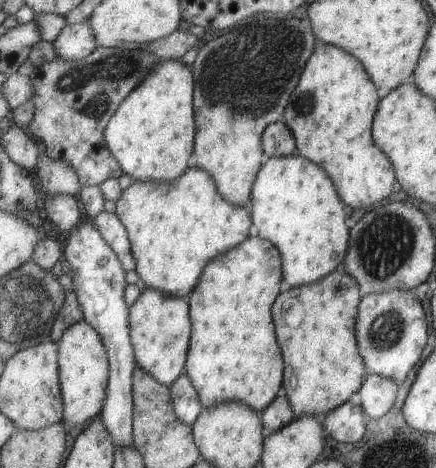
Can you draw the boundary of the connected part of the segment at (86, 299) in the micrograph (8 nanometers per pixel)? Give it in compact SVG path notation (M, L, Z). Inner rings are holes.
M89 222L78 225L63 244L63 256L71 268L70 276L81 307L82 319L93 327L106 350L109 376L100 419L110 434L114 448L128 447L132 445L131 377L136 362L130 341L128 308L123 300L123 289L126 286L123 278L126 273L101 234Z

